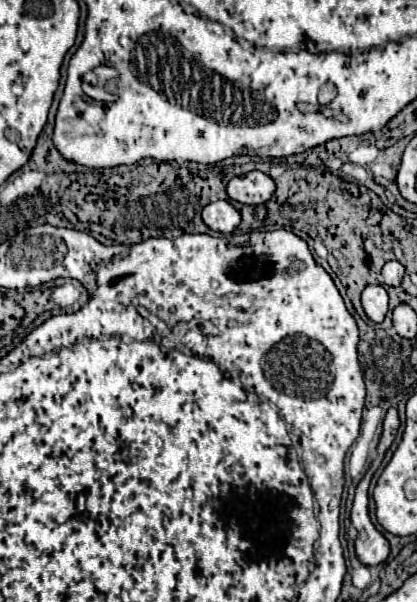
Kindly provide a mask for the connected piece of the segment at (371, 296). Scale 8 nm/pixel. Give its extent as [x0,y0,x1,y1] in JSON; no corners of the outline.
[361,284,387,322]

